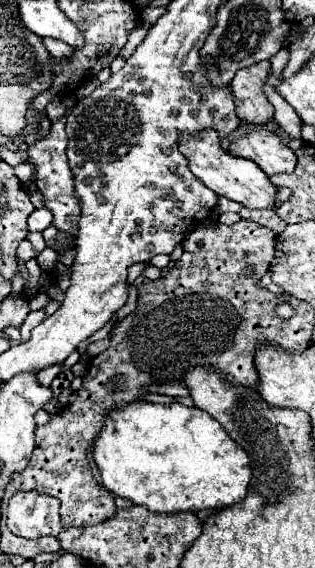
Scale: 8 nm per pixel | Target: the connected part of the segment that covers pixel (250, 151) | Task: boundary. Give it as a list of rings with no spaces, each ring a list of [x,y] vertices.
[[[270,130],[248,132],[240,138],[234,138],[228,146],[228,152],[256,162],[260,170],[270,176],[278,172],[292,172],[296,166],[296,154],[288,144],[284,144],[280,134]]]

